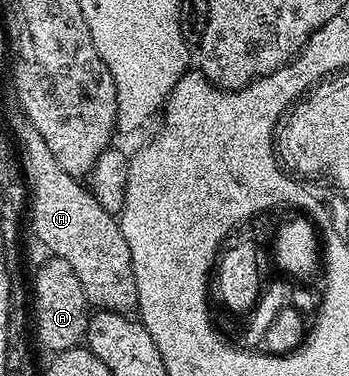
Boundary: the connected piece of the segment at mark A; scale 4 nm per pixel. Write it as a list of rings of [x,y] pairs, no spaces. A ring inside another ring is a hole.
[[[48,255],[46,259],[36,270],[35,280],[33,276],[33,336],[39,339],[41,347],[48,348],[48,353],[54,354],[84,343],[89,305],[85,290],[81,290],[81,281],[77,274],[73,274],[73,266],[56,256]]]

